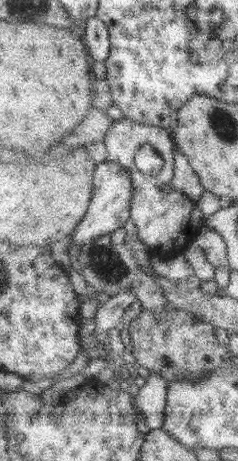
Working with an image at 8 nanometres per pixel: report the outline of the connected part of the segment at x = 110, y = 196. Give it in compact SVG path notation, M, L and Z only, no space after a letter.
M109 160L99 163L95 169L93 185L95 188L89 211L73 233L74 244L86 245L97 240L97 237L112 234L113 231L124 227L124 223L131 218L131 204L135 189L126 166Z

